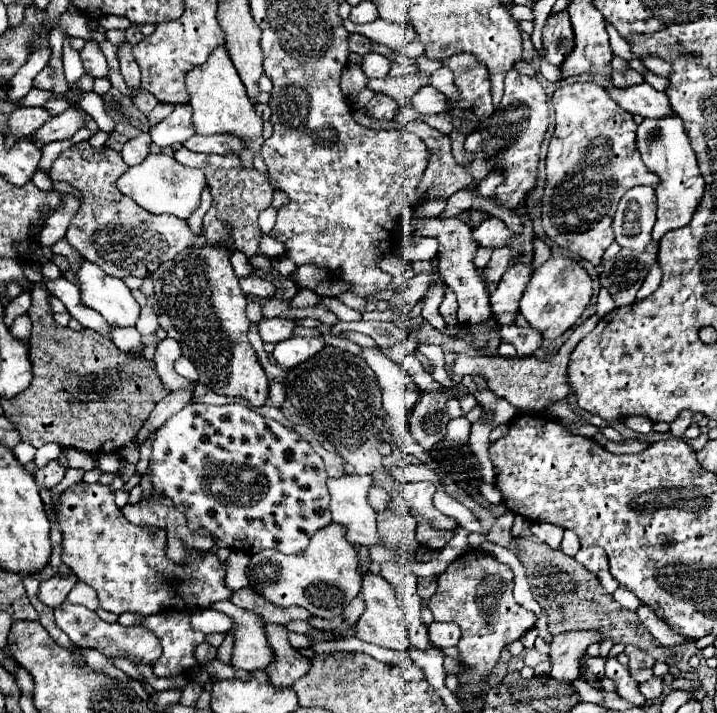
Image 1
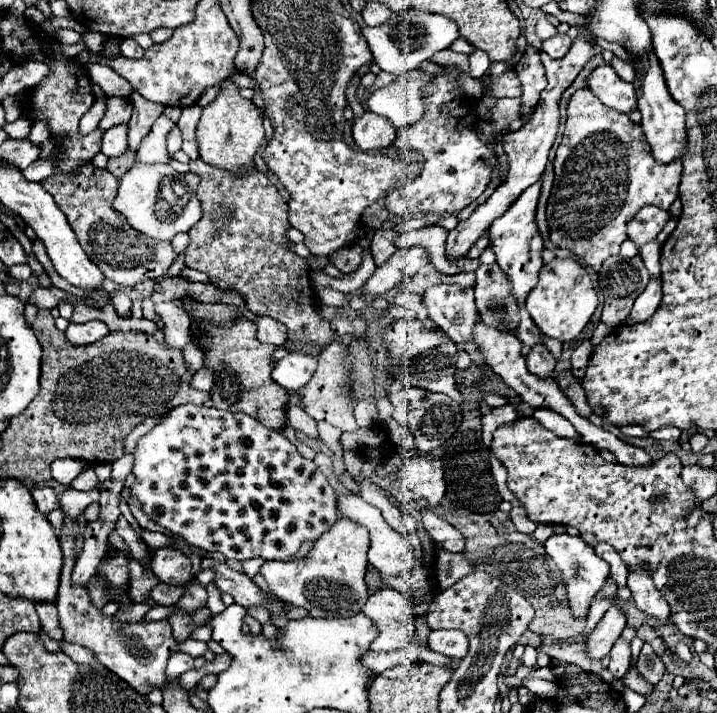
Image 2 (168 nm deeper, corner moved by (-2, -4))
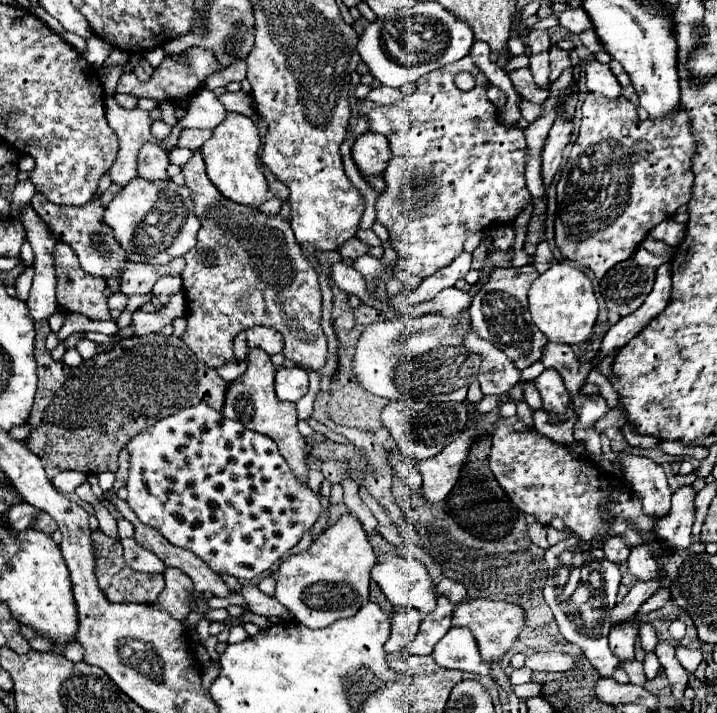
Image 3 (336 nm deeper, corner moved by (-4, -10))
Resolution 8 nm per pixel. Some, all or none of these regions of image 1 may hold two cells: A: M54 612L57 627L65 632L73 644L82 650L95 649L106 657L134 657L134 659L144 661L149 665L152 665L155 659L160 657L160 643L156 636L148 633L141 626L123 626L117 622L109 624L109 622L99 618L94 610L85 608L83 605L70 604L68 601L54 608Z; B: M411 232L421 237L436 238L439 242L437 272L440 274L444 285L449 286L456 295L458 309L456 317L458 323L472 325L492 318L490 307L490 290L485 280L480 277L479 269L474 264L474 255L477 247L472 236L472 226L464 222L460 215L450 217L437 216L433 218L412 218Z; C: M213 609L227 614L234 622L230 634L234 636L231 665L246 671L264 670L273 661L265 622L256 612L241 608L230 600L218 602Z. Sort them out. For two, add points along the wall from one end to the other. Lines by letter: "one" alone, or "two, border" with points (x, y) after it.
A: one
B: one
C: one

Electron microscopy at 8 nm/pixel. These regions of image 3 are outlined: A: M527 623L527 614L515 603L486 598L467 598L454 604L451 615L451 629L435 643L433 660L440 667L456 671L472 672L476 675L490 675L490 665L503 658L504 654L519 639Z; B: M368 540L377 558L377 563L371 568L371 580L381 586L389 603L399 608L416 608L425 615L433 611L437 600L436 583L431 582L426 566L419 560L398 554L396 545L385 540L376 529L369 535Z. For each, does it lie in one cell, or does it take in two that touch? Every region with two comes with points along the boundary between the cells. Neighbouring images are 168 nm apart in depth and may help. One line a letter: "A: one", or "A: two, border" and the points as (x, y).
A: two, border (452, 627), (466, 627), (472, 633), (480, 657), (489, 665)
B: one

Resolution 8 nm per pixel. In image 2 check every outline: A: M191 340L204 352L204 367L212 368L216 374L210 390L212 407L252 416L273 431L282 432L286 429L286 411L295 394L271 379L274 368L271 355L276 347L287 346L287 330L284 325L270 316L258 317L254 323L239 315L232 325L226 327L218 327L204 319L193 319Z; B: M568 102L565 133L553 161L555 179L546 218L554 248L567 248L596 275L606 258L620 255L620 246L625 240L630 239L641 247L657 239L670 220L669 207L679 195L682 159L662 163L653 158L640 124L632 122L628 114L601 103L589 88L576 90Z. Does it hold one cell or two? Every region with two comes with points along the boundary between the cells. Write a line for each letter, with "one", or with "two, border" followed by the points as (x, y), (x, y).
A: two, border (256, 323), (255, 336), (260, 341), (275, 347)
B: two, border (668, 210), (657, 205), (644, 205), (626, 225), (628, 238)

